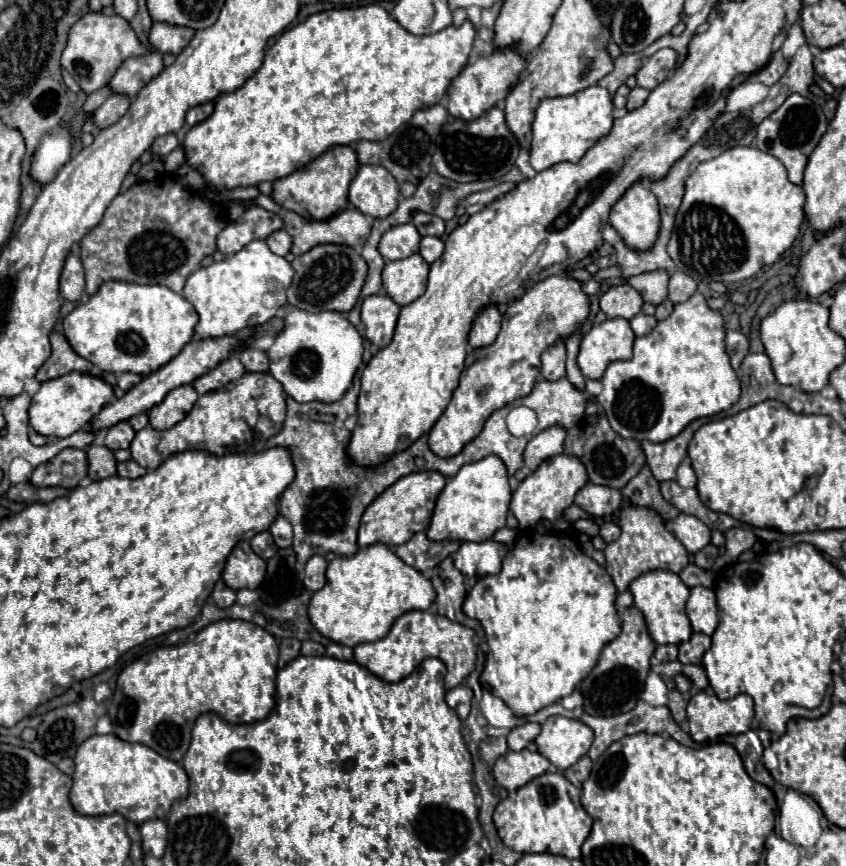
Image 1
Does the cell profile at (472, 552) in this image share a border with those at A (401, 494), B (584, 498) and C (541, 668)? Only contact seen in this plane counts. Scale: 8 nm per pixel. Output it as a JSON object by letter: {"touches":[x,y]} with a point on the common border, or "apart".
{"A":"apart","B":"apart","C":{"touches":[495,573]}}

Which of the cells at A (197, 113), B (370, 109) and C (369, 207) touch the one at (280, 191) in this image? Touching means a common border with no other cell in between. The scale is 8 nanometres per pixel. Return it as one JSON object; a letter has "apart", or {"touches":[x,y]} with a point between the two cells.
{"A":"apart","B":{"touches":[302,166]},"C":{"touches":[349,184]}}

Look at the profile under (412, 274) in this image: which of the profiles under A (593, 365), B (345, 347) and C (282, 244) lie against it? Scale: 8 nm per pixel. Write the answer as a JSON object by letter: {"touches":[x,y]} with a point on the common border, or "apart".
{"A":"apart","B":"apart","C":"apart"}

